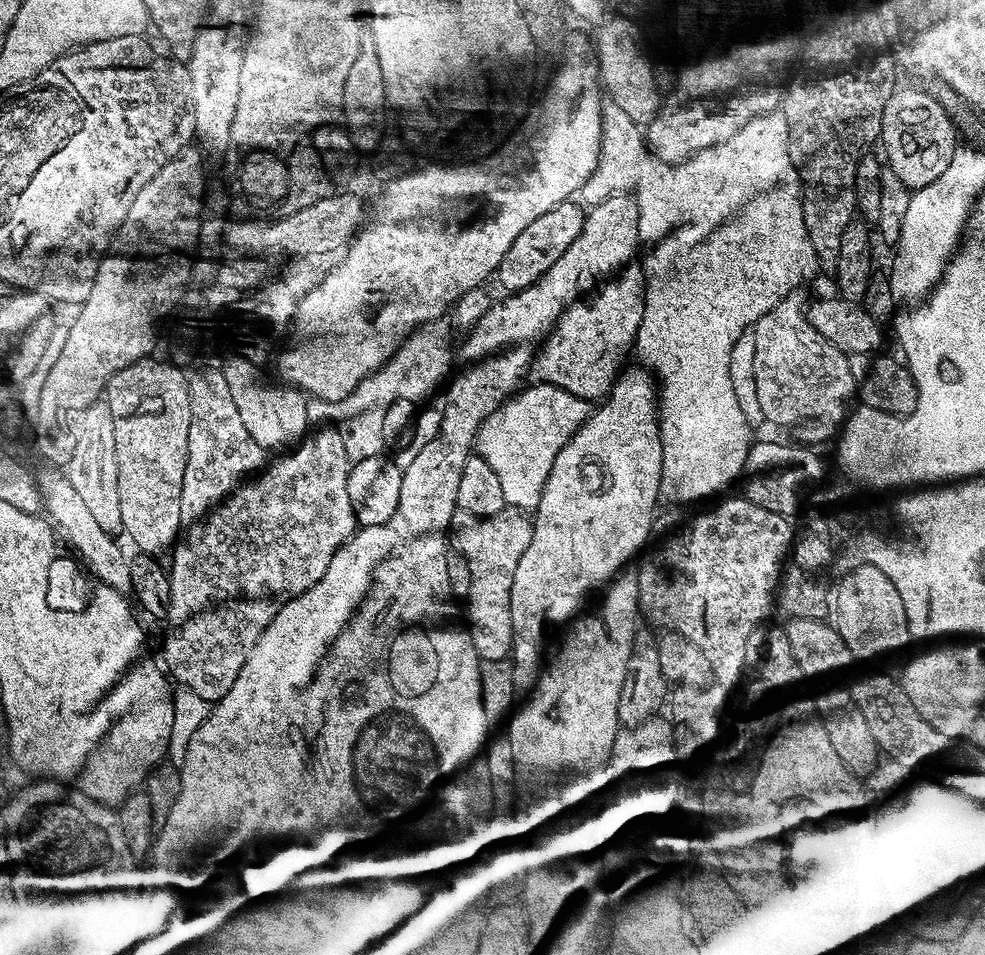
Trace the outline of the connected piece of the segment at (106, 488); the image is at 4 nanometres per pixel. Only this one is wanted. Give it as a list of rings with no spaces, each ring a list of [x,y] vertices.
[[[97,402],[84,409],[82,419],[80,437],[77,438],[76,445],[72,448],[72,457],[66,465],[68,477],[70,482],[74,482],[74,490],[82,494],[86,507],[98,521],[98,526],[113,534],[123,533],[118,495],[118,454],[114,451],[114,418],[107,403]]]

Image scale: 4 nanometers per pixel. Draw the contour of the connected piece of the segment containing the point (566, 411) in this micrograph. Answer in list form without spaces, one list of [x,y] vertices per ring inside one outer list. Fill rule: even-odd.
[[[534,384],[521,388],[515,396],[505,400],[476,435],[475,451],[490,466],[502,482],[506,505],[521,510],[535,510],[540,501],[550,466],[558,458],[558,450],[588,420],[594,410],[589,401],[578,398],[553,384]]]

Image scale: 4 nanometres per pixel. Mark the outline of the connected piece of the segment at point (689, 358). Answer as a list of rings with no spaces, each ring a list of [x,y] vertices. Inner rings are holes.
[[[610,102],[605,103],[602,110],[602,142],[600,143],[598,166],[594,174],[586,178],[583,191],[592,192],[591,199],[596,202],[617,194],[631,194],[636,197],[644,270],[644,309],[634,348],[637,353],[640,351],[641,361],[639,360],[639,363],[658,377],[658,411],[660,413],[660,437],[662,438],[660,495],[672,504],[688,504],[691,500],[704,500],[707,496],[719,497],[729,491],[727,488],[735,480],[737,483],[743,477],[744,463],[754,440],[748,420],[752,424],[761,423],[764,420],[762,406],[758,406],[758,389],[754,386],[754,338],[752,336],[742,338],[742,342],[738,342],[738,338],[743,332],[749,331],[758,322],[758,318],[762,318],[762,314],[772,310],[782,298],[795,291],[803,280],[810,279],[818,272],[814,246],[810,246],[810,234],[806,230],[806,222],[802,222],[800,173],[788,153],[788,131],[784,113],[780,110],[773,110],[761,116],[755,116],[750,122],[746,122],[736,134],[730,134],[730,138],[709,148],[698,150],[698,154],[684,157],[684,161],[680,164],[669,164],[667,159],[661,158],[649,148],[641,125],[626,118],[626,113],[620,107]]]

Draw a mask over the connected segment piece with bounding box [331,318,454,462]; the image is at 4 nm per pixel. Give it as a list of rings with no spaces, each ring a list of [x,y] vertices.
[[[444,318],[420,325],[404,340],[403,346],[383,368],[367,376],[346,399],[335,401],[331,405],[333,414],[340,419],[340,437],[342,446],[346,446],[349,461],[381,455],[386,448],[382,434],[386,410],[390,410],[395,400],[420,402],[423,396],[428,396],[435,390],[445,375],[445,378],[449,375],[448,363],[452,360],[452,352],[454,356],[454,344],[452,348],[448,341],[448,328],[450,329],[449,321]]]

